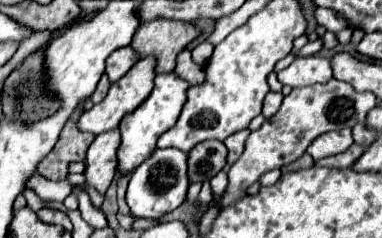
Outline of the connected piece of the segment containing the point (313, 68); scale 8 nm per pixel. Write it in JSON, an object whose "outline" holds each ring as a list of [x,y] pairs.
{"outline":[[[310,55],[298,57],[292,65],[278,71],[278,79],[290,87],[306,87],[314,83],[326,83],[332,79],[332,67],[326,57]]]}

